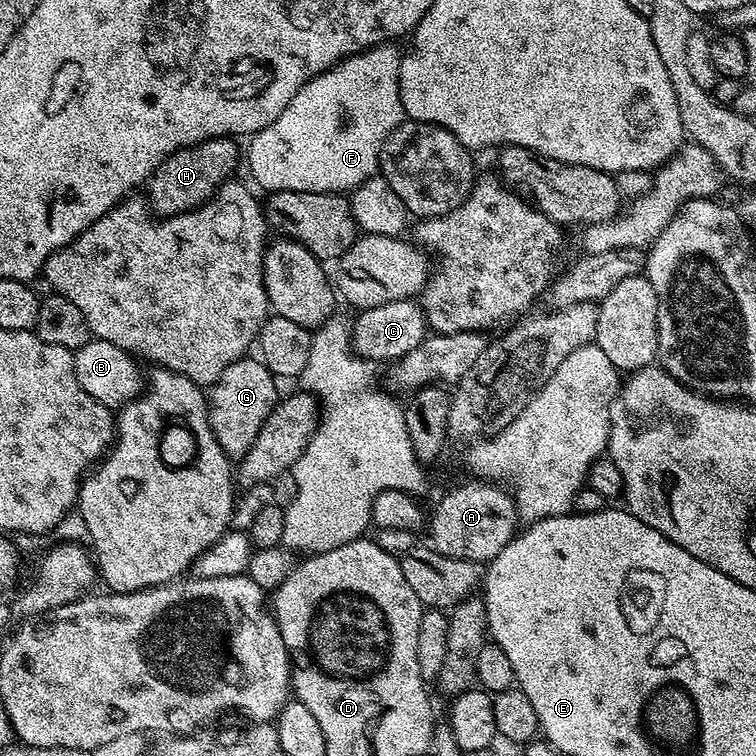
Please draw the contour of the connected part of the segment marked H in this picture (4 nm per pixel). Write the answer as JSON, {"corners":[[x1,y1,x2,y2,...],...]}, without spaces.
{"corners":[[215,136,197,144,180,148,167,156,146,181,147,199,160,218,177,216,201,208,227,180,237,175,236,167,242,164,242,148,230,136]]}

